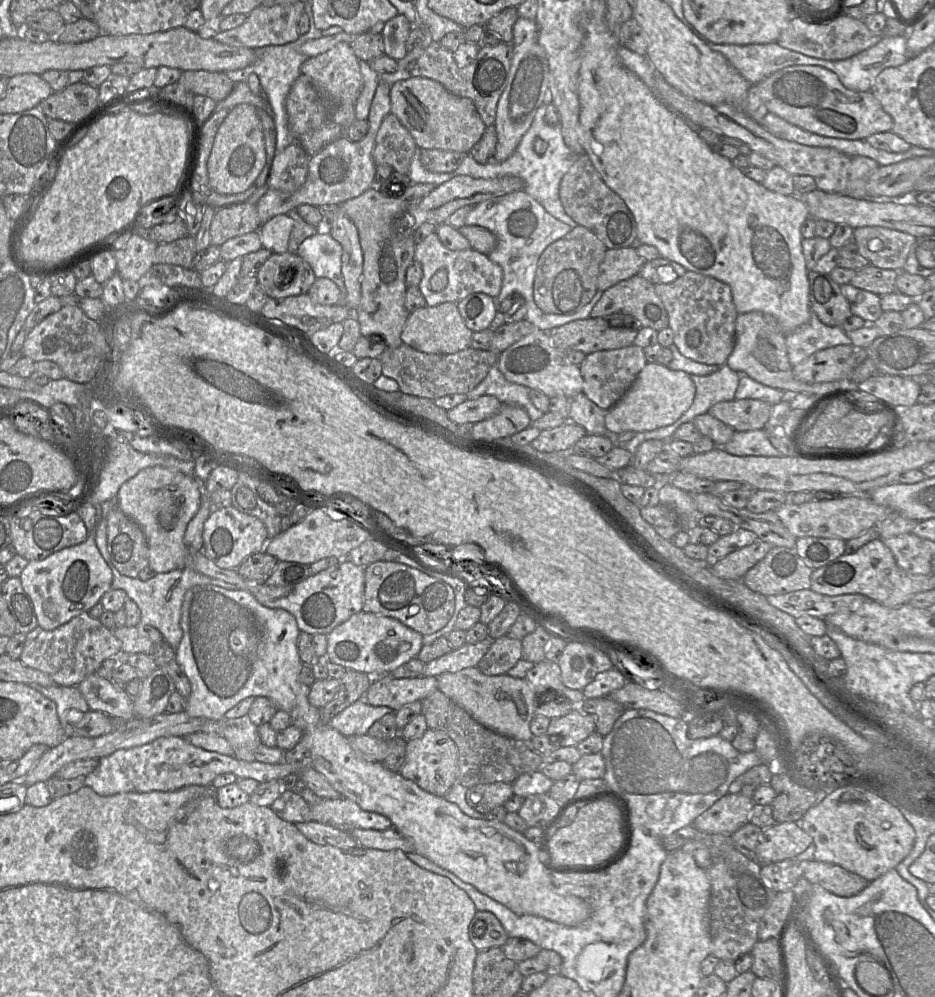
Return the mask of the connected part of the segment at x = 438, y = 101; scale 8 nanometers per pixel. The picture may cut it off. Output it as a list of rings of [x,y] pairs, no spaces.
[[[413,77],[390,87],[391,113],[409,131],[420,149],[438,149],[469,153],[481,139],[486,125],[470,99],[456,96],[439,82]]]

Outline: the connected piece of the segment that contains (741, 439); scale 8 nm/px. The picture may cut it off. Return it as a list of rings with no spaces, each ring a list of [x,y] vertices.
[[[764,429],[735,431],[731,440],[722,446],[729,454],[737,456],[777,457],[782,455],[770,442]]]

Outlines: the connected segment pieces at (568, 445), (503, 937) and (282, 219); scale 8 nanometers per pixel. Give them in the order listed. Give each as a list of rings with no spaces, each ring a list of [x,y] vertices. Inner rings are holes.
[[[571,421],[542,430],[531,442],[532,447],[542,452],[570,452],[575,443],[587,434],[585,429]]]
[[[476,911],[469,924],[468,934],[478,952],[502,947],[509,938],[501,922],[490,911]]]
[[[287,214],[274,216],[262,224],[257,230],[262,247],[277,254],[288,251],[288,242],[293,225],[294,220]]]

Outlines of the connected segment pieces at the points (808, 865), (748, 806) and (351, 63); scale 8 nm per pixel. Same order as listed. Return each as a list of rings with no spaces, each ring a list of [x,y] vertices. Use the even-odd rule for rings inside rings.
[[[814,859],[800,861],[800,869],[806,882],[819,885],[837,896],[855,895],[869,883],[865,878],[839,865]]]
[[[728,792],[700,814],[692,825],[706,833],[733,834],[749,822],[753,806],[752,798]]]
[[[339,42],[330,50],[308,58],[300,71],[311,80],[321,98],[329,105],[355,105],[363,89],[360,60],[346,42]]]

